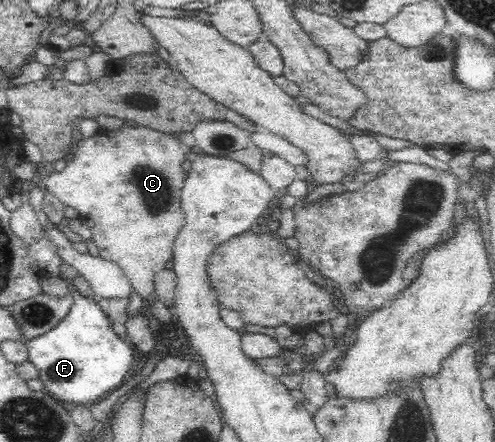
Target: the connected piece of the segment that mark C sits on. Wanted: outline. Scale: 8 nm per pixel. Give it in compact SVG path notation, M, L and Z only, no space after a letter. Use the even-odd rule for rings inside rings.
M125 125L116 130L101 129L94 136L83 136L72 148L72 158L62 171L42 176L38 166L33 167L33 176L41 179L50 194L54 194L65 207L80 214L89 226L91 236L98 247L100 256L116 262L129 278L131 288L148 305L150 314L159 322L170 324L173 321L170 303L162 301L156 293L154 278L156 273L166 268L166 262L173 258L173 242L184 226L184 211L181 209L181 192L186 173L182 164L191 160L194 150L172 136L146 125Z

